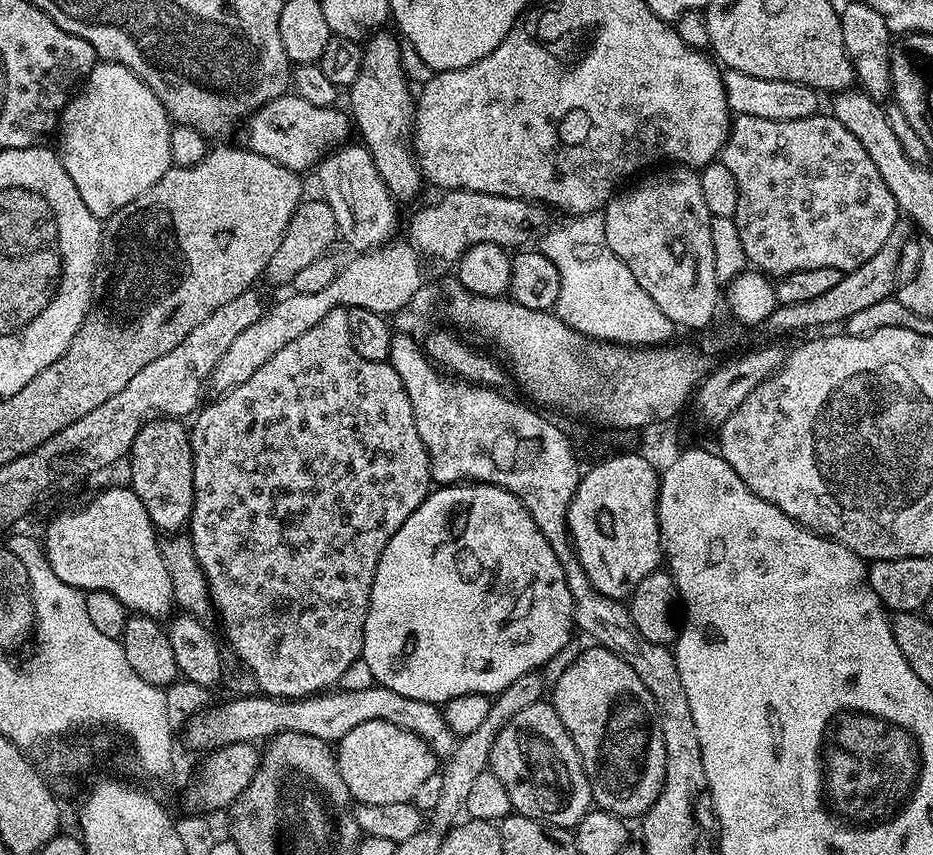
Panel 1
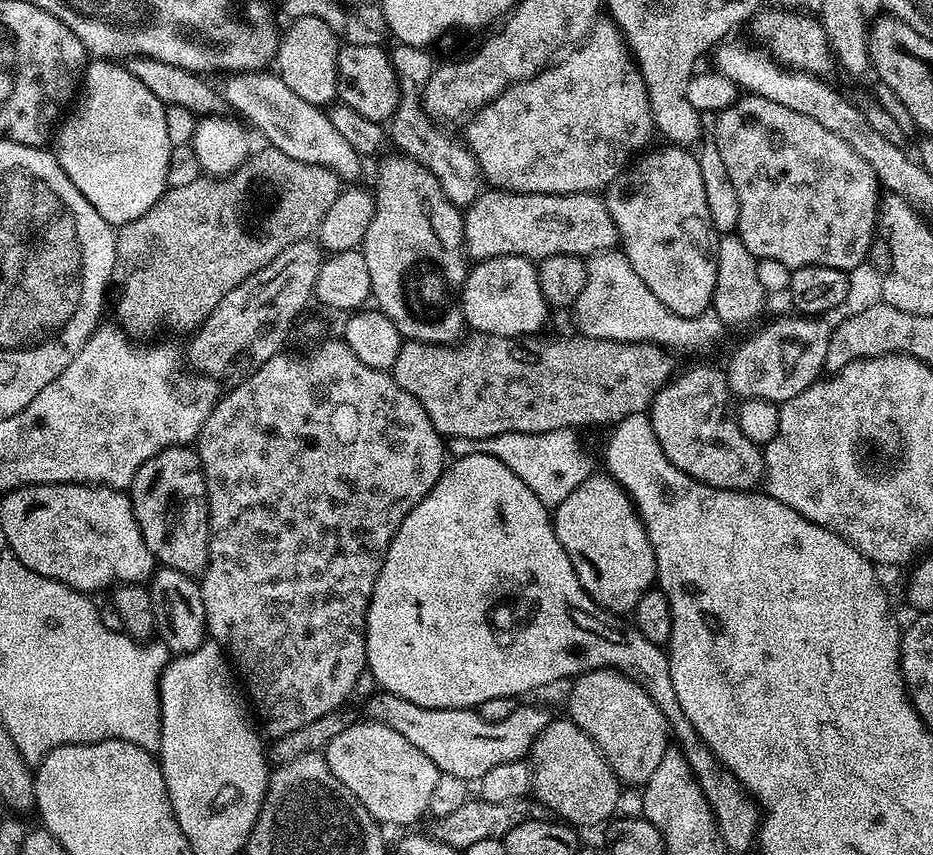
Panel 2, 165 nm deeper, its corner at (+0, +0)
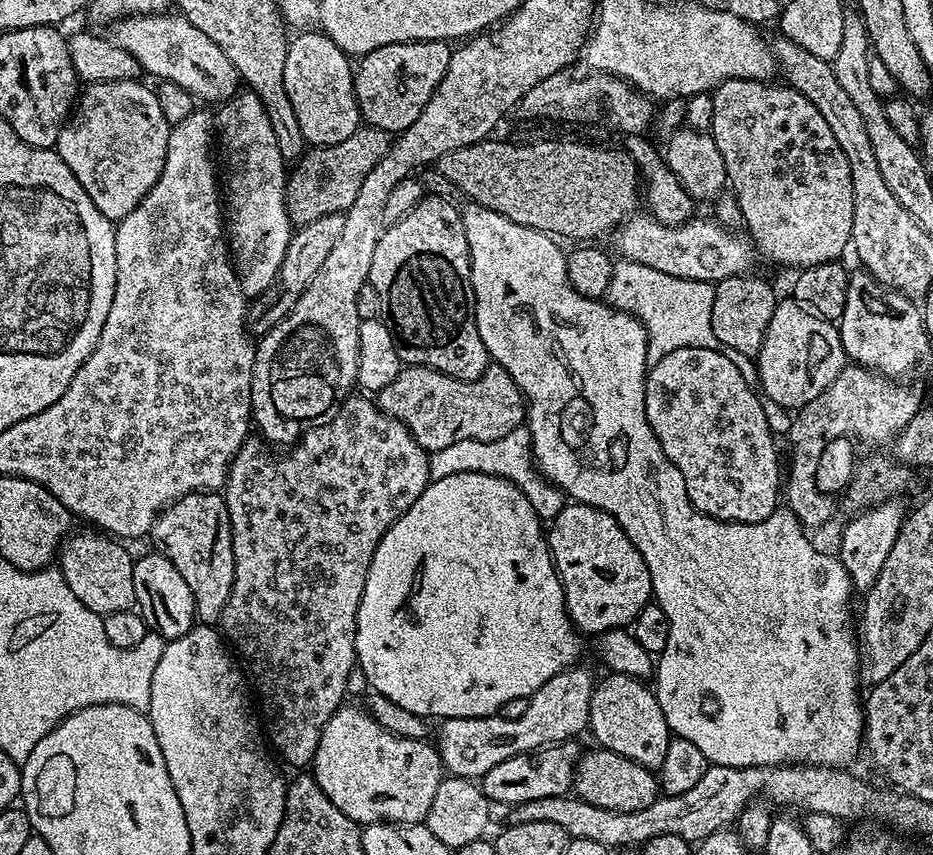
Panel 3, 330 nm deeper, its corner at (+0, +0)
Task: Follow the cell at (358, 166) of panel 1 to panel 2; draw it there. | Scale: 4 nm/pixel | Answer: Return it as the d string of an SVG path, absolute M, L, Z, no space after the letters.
M272 70L234 72L221 80L224 81L218 84L218 91L223 103L241 112L238 114L253 129L256 127L271 147L282 150L282 154L290 154L290 158L298 158L298 162L326 166L341 181L355 181L352 179L360 172L362 157L346 143L346 138L342 138L338 130L334 130L327 111L321 105L298 98L298 94L294 94L294 90L290 90L290 86L286 86L280 75Z

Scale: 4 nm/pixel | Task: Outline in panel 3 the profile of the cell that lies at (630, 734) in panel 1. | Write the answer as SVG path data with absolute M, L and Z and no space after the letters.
M608 674L608 677L601 684L599 681L593 687L592 697L590 698L588 728L599 747L608 748L614 754L622 754L622 758L630 758L649 770L659 770L663 766L663 759L666 757L670 739L668 723L662 714L662 706L658 706L655 691L645 681L619 674Z

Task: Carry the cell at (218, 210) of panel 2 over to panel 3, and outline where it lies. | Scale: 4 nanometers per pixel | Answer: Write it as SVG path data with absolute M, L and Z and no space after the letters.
M361 126L356 129L354 134L350 134L350 138L346 138L346 142L309 147L304 155L295 161L293 168L296 169L293 172L291 169L286 176L288 216L293 225L309 224L326 214L347 212L354 202L354 198L358 198L358 189L361 188L362 182L366 182L366 174L370 174L370 170L374 170L374 166L386 154L386 150L392 145L392 141L393 137L386 130Z

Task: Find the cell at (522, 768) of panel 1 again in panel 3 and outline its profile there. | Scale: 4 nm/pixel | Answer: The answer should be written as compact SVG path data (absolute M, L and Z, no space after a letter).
M593 747L593 752L585 751L576 761L574 792L580 799L590 802L590 806L602 806L602 810L633 812L650 806L661 795L661 784L655 771L643 768L622 754L614 754L608 748Z

